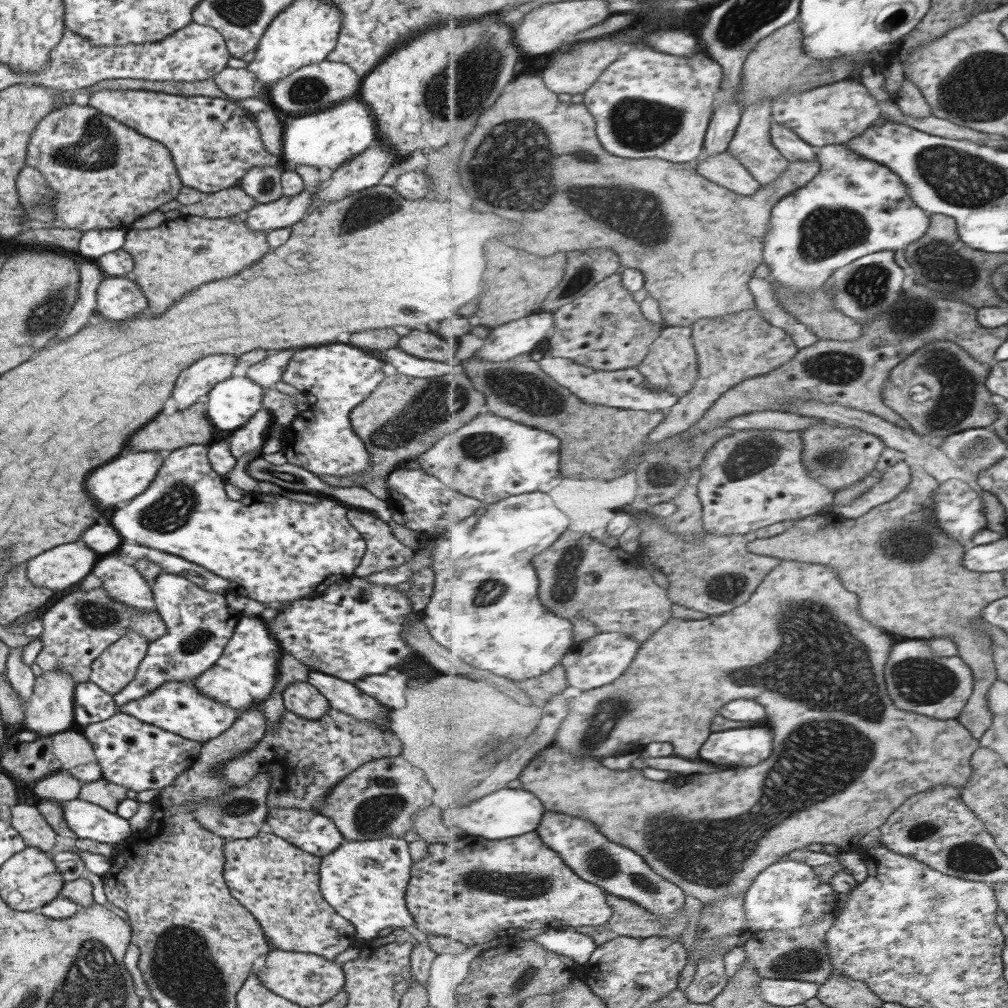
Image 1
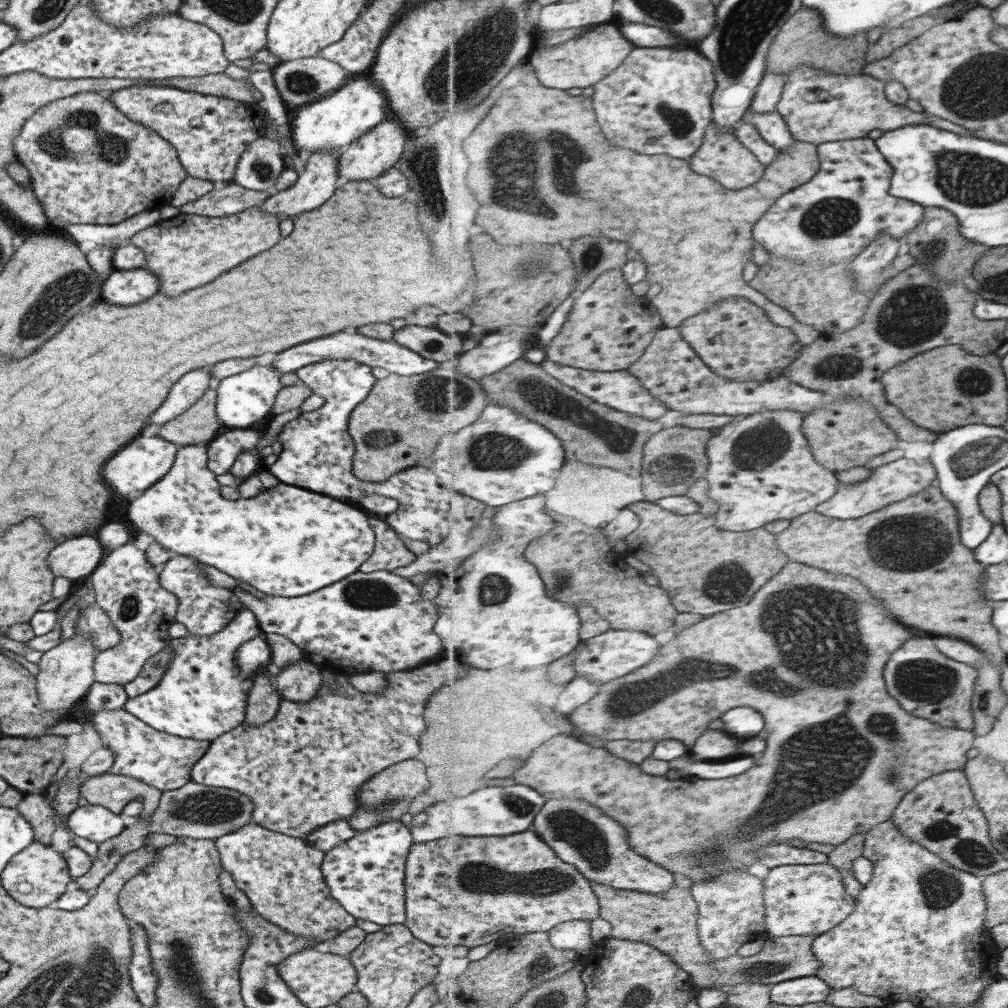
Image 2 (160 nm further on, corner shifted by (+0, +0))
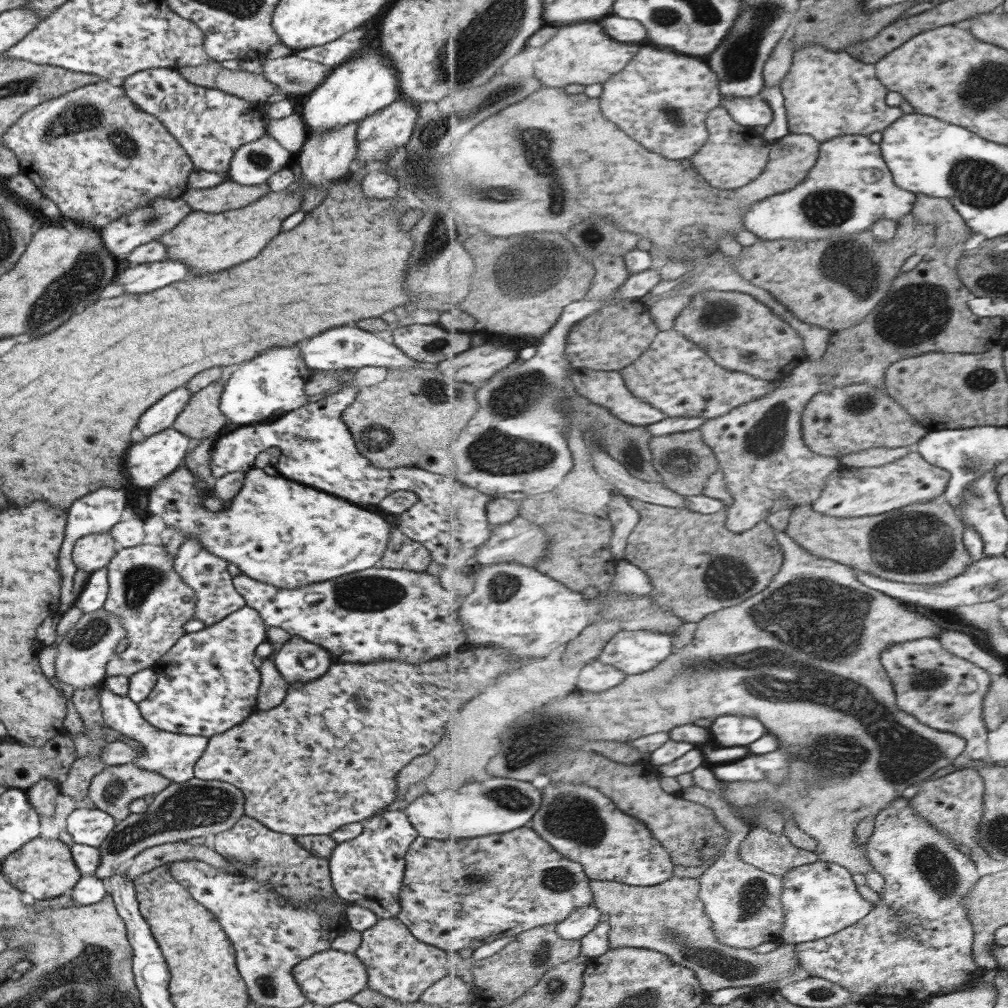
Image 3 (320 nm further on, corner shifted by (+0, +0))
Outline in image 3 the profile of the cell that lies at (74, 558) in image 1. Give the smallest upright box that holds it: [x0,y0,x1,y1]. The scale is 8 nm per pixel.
[72,531,117,573]

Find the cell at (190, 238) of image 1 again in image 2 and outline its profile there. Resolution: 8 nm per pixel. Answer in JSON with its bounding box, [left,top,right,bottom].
[129,205,280,296]

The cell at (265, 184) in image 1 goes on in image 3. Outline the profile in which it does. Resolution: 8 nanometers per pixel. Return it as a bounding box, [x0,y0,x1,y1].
[225,134,293,186]

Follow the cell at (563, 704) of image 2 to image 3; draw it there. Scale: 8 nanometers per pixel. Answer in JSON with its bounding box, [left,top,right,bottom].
[576,659,628,693]

